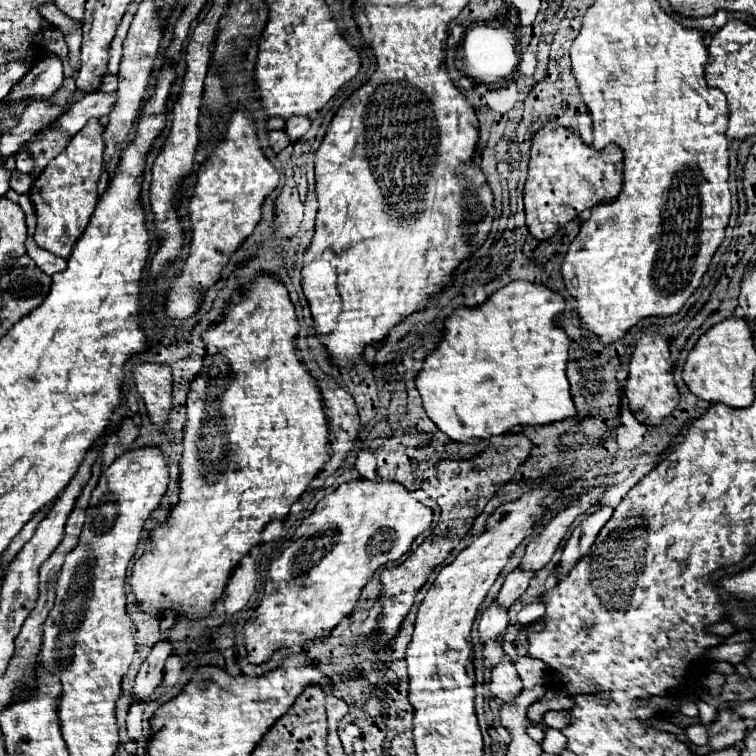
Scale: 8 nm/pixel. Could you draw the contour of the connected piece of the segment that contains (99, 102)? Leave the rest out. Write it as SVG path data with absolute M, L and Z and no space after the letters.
M86 93L80 101L72 103L72 107L68 111L64 111L60 115L60 119L56 119L50 129L60 129L60 131L68 131L70 135L78 133L90 119L100 119L104 115L110 113L112 105L116 101L116 93L104 95L104 93Z

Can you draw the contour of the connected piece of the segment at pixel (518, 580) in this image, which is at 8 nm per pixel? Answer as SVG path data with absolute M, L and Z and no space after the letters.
M520 569L508 573L508 577L506 577L506 581L504 581L504 585L502 585L502 589L500 589L500 593L498 593L494 603L500 605L502 609L508 609L526 591L528 581L532 577L534 577L534 573L524 573Z

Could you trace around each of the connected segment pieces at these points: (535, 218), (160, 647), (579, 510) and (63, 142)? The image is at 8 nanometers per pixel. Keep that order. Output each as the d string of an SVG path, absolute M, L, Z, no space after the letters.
M546 123L540 131L536 131L530 147L528 179L524 183L526 225L536 239L548 239L558 231L558 223L586 215L600 201L612 199L620 191L620 185L622 153L618 145L594 151L576 131Z
M160 639L154 643L148 659L140 665L140 671L136 675L136 685L134 685L134 701L146 699L162 681L162 671L164 671L164 661L172 653L172 643L168 639Z
M600 487L590 489L576 503L572 503L570 507L560 511L548 525L544 525L544 529L534 537L534 541L526 545L524 557L520 561L520 569L524 569L524 571L538 571L540 567L544 567L552 559L552 555L554 555L560 539L564 537L566 529L570 527L570 523L578 515L588 511L592 505L596 505L600 501L602 493L604 493L604 489L600 489Z
M44 133L40 141L32 141L32 155L36 157L36 169L44 169L50 159L54 159L58 153L64 151L68 145L70 135L68 133Z

